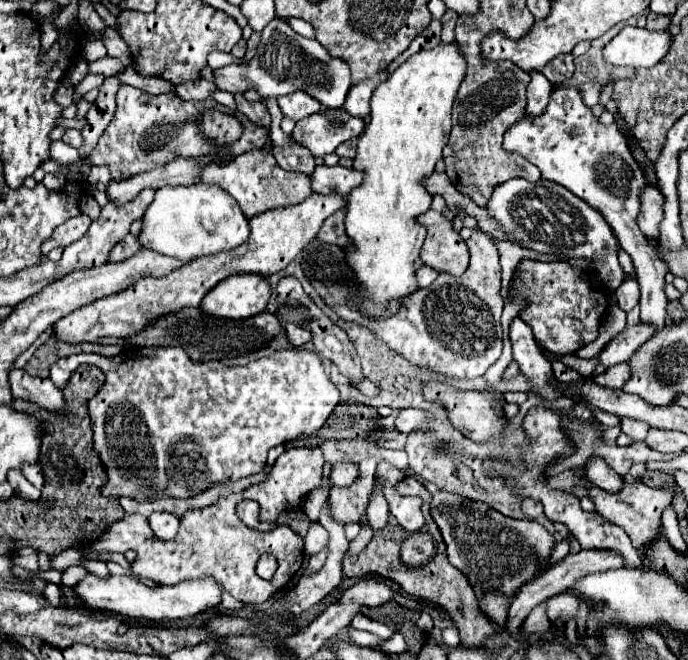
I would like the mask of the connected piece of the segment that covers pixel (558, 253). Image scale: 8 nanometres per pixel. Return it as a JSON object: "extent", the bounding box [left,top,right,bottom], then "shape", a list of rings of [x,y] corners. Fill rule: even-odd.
{"extent":[484,179,622,289],"shape":[[[508,179],[494,187],[492,197],[484,209],[486,215],[496,221],[506,241],[522,249],[554,255],[558,259],[588,259],[594,263],[602,281],[610,289],[620,287],[622,281],[618,281],[618,237],[594,207],[578,199],[562,185],[544,179],[540,179],[538,183],[528,183],[526,179]]]}

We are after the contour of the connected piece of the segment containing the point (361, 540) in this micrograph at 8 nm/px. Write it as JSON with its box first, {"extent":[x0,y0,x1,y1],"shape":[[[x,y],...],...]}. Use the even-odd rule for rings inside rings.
{"extent":[348,525,374,555],"shape":[[[362,525],[360,535],[358,535],[358,537],[350,543],[350,547],[348,547],[348,555],[360,555],[360,553],[366,549],[366,545],[370,543],[372,535],[374,535],[374,533],[370,533],[370,529],[366,529],[366,527]]]}

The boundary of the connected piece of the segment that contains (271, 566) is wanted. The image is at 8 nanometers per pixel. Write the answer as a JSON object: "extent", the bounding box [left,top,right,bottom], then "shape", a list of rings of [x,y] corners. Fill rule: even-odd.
{"extent":[256,555,276,579],"shape":[[[262,555],[260,561],[258,561],[258,567],[256,567],[256,573],[258,573],[260,577],[264,577],[264,579],[270,579],[270,577],[274,575],[274,571],[276,571],[276,561],[274,561],[274,557]]]}

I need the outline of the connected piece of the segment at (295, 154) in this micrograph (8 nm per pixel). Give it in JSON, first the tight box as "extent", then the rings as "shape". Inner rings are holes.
{"extent":[266,97,316,173],"shape":[[[270,97],[266,99],[268,103],[268,111],[272,115],[272,127],[270,127],[270,139],[272,139],[272,153],[278,161],[278,165],[282,169],[290,169],[290,171],[302,171],[302,173],[314,173],[316,163],[312,153],[298,145],[290,135],[286,135],[280,129],[280,121],[282,121],[282,111],[278,111],[276,99]]]}

